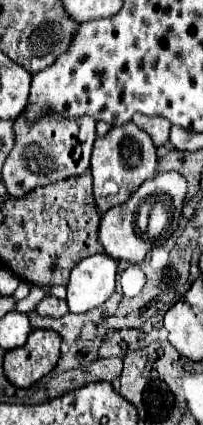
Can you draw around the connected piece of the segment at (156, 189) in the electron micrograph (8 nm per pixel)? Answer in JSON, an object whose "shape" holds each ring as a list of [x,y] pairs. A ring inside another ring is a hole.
{"shape":[[[175,171],[157,173],[153,179],[143,181],[141,187],[135,191],[135,195],[131,195],[131,199],[127,199],[127,203],[119,203],[103,215],[101,225],[99,225],[99,243],[105,247],[105,253],[119,261],[123,259],[129,263],[141,263],[145,259],[145,255],[153,247],[161,245],[177,227],[177,223],[181,219],[185,195],[187,195],[187,181]],[[153,203],[161,203],[163,211],[167,213],[167,223],[157,237],[149,235],[149,211],[151,211]]]}

